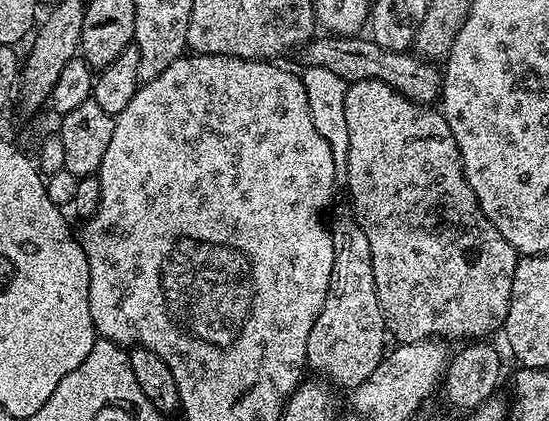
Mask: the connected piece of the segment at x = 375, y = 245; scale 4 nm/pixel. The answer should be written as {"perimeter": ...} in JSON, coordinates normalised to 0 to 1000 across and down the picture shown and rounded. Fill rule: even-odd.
{"perimeter":[[[648,190],[632,207],[627,233],[627,290],[634,290],[634,366],[630,368],[630,447],[638,454],[636,482],[645,496],[645,515],[670,563],[670,594],[678,594],[678,651],[685,660],[685,708],[692,717],[696,753],[703,767],[705,791],[725,817],[749,817],[772,808],[816,803],[845,803],[842,808],[871,808],[885,791],[920,772],[925,755],[925,727],[933,708],[933,660],[940,651],[940,632],[947,601],[936,591],[896,537],[893,520],[874,499],[874,480],[867,461],[860,461],[860,442],[845,423],[838,356],[831,347],[831,328],[823,328],[823,309],[816,309],[816,290],[807,280],[803,264],[774,257],[774,245],[749,233],[738,216],[727,214],[690,190]]]}

